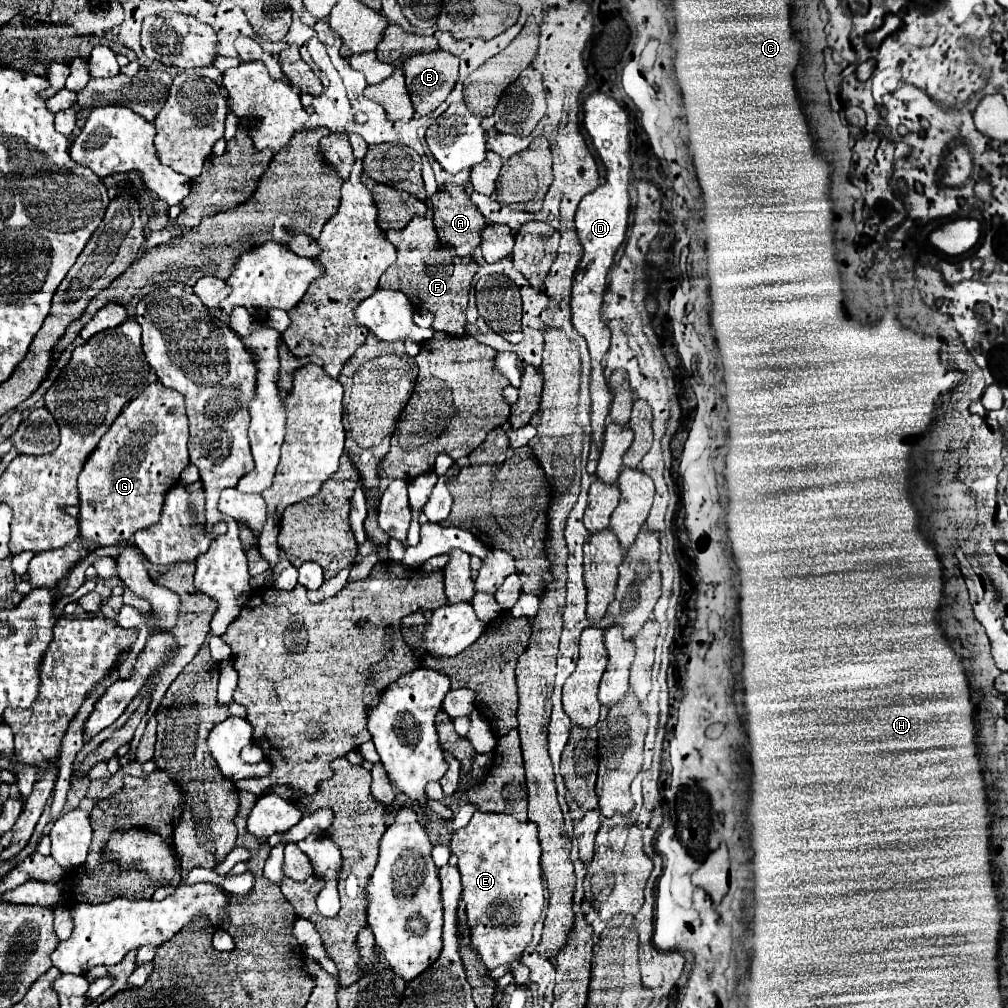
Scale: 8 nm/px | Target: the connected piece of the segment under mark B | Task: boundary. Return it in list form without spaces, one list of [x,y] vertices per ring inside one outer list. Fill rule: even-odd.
[[[446,51],[414,55],[404,61],[402,69],[418,115],[430,115],[458,81],[458,57]]]

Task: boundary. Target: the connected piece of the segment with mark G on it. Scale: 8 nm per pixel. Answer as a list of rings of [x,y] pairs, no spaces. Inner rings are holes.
[[[160,381],[150,383],[140,397],[136,397],[122,409],[122,413],[116,417],[108,433],[100,439],[96,449],[90,453],[82,473],[78,475],[78,537],[90,545],[120,545],[130,541],[136,531],[154,525],[160,519],[164,493],[178,483],[182,469],[190,463],[186,443],[188,419],[184,397],[178,391],[164,387]]]

